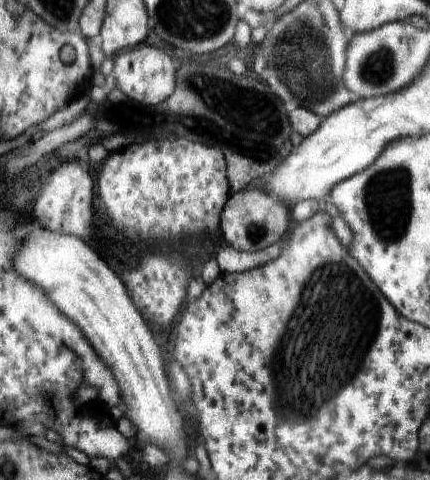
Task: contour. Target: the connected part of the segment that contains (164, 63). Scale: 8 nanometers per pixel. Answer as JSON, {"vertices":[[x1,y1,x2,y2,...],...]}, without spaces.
{"vertices":[[144,43,120,51,112,58,112,72,116,78,116,86,128,98,144,104,144,106,150,106,150,104,164,102,174,92,176,66,168,58,168,54,164,54,162,50]]}

